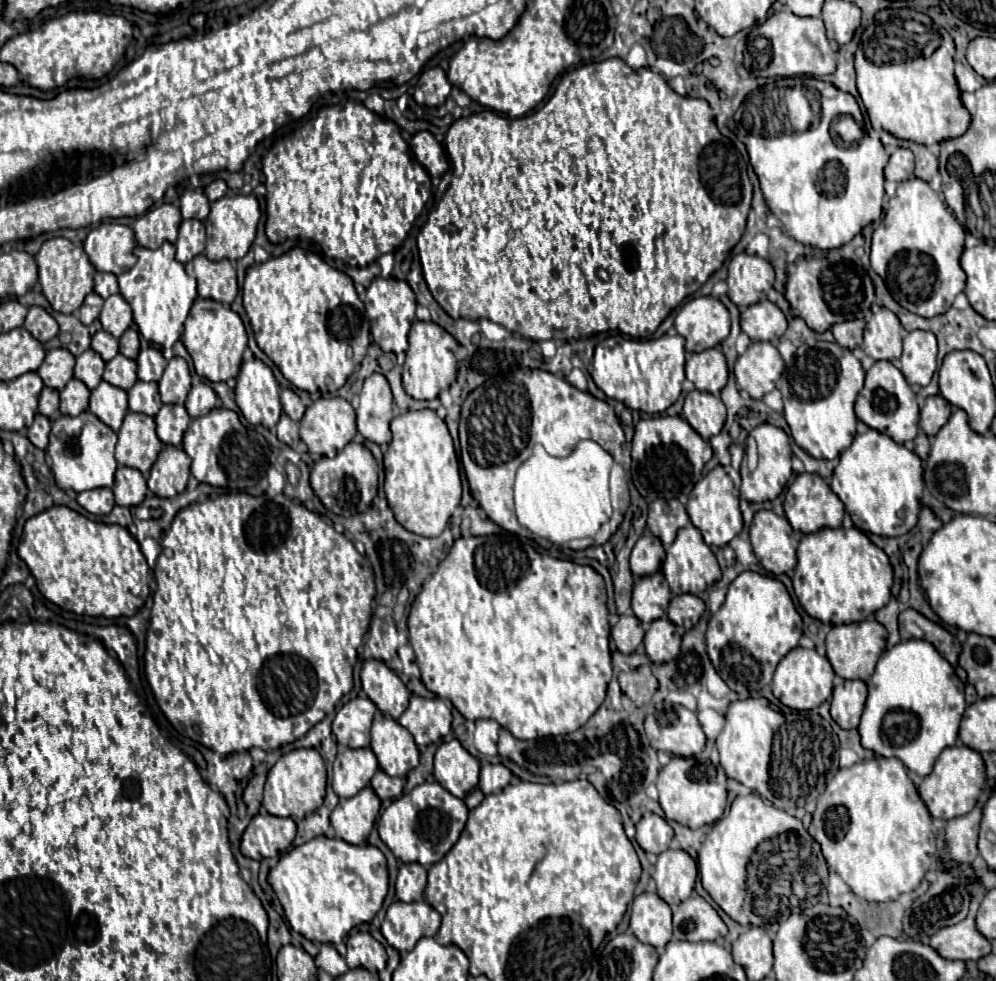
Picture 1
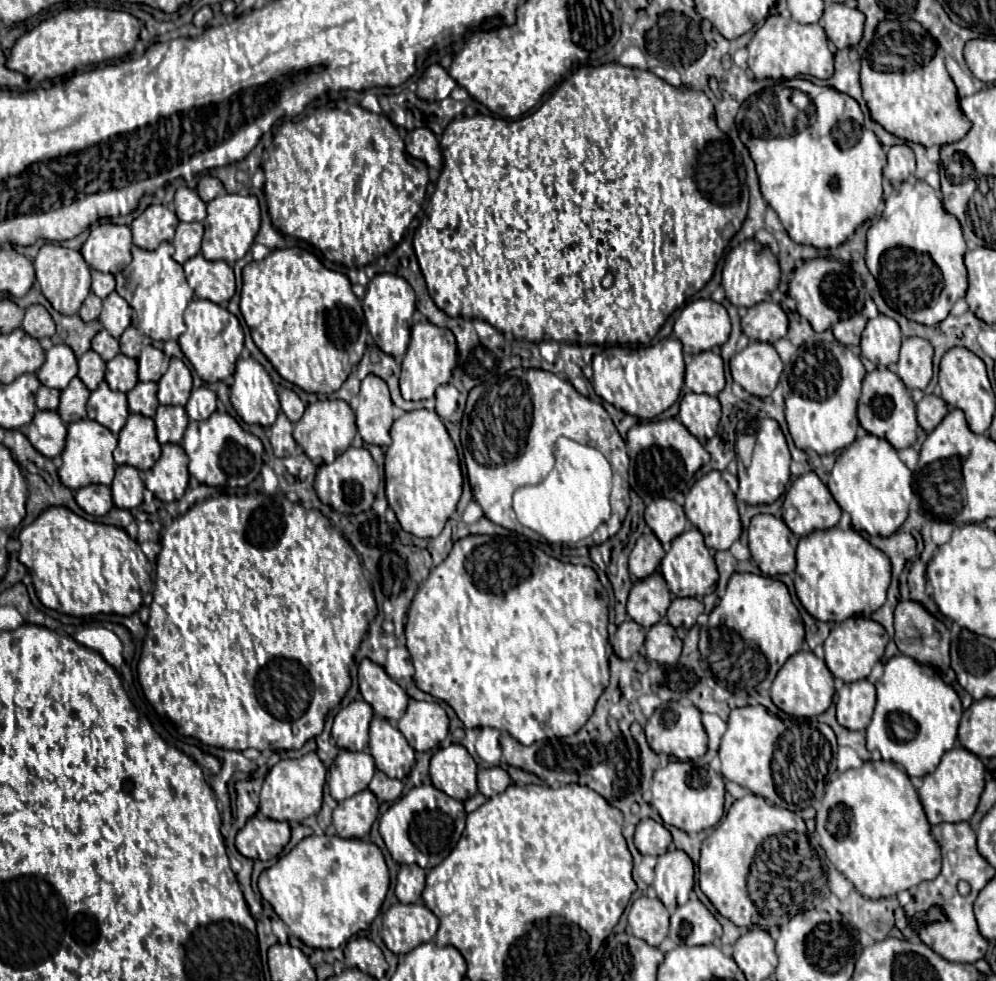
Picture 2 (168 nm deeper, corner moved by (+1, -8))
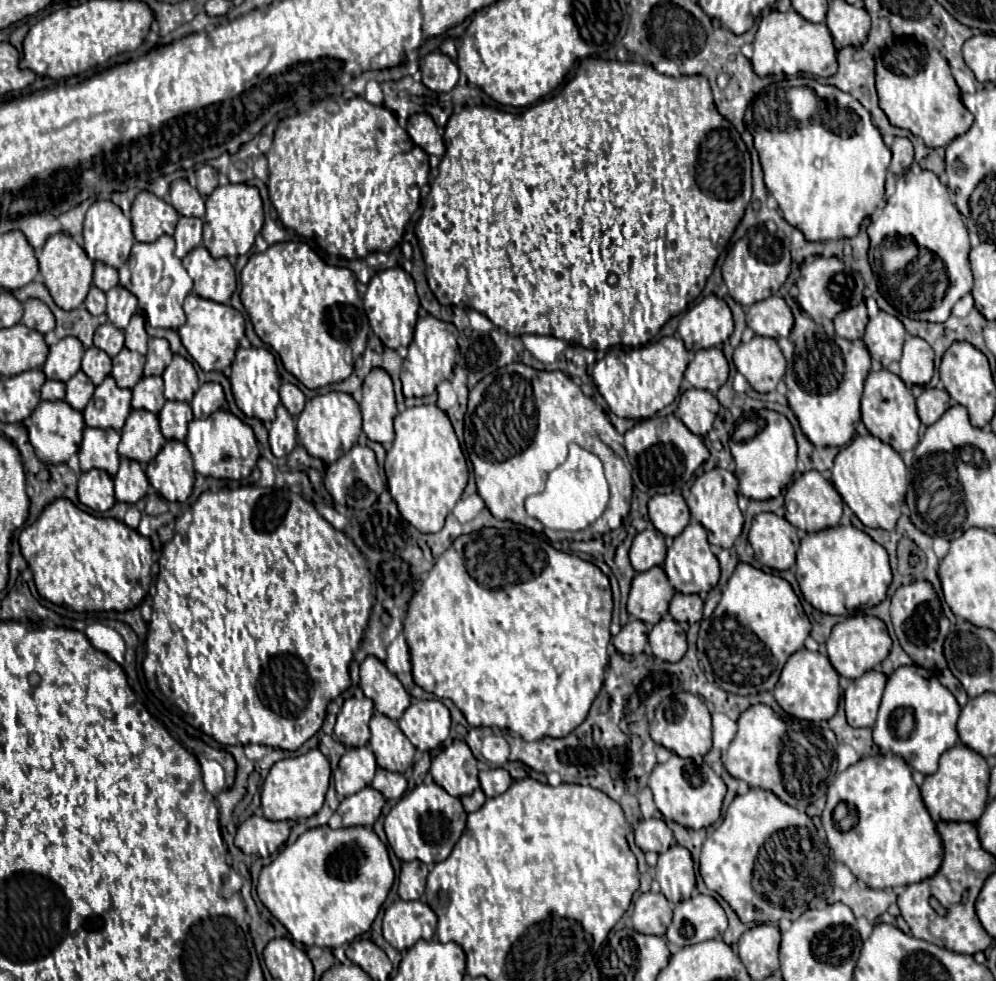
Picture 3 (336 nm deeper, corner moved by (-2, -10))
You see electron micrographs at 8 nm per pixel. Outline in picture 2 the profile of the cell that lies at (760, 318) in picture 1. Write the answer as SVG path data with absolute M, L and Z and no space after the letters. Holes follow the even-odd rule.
M763 301L747 309L747 315L741 317L741 329L751 341L775 343L787 333L787 315L781 305Z

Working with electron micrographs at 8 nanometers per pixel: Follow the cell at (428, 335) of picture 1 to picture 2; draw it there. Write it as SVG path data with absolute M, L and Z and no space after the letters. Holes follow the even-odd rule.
M415 323L411 329L411 341L403 359L401 369L401 395L405 401L431 399L435 389L443 383L449 383L451 371L457 361L457 345L455 337L449 329L441 329L433 323Z

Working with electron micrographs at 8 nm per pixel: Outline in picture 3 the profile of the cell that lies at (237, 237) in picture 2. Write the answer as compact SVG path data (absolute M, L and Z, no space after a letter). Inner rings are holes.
M238 183L238 185L220 185L212 195L206 197L206 215L204 215L204 247L214 259L218 257L240 257L254 247L254 239L264 225L262 199L256 187Z

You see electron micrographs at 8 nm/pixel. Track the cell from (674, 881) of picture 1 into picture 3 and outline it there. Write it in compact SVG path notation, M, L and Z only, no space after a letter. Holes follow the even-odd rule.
M672 845L658 857L654 879L660 883L660 891L668 901L680 903L682 899L688 899L696 887L694 861L690 851L680 845Z

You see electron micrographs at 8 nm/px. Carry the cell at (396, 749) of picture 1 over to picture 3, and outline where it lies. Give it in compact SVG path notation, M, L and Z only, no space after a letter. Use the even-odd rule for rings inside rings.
M376 711L370 721L370 731L370 749L374 751L376 763L382 769L392 773L404 773L408 767L412 767L416 747L408 743L396 721Z

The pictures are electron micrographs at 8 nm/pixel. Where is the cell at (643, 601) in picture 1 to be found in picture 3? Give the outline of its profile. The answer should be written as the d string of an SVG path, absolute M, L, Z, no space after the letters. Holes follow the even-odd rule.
M662 567L636 573L628 597L628 613L646 625L656 625L668 613L674 593L676 591L670 587Z

